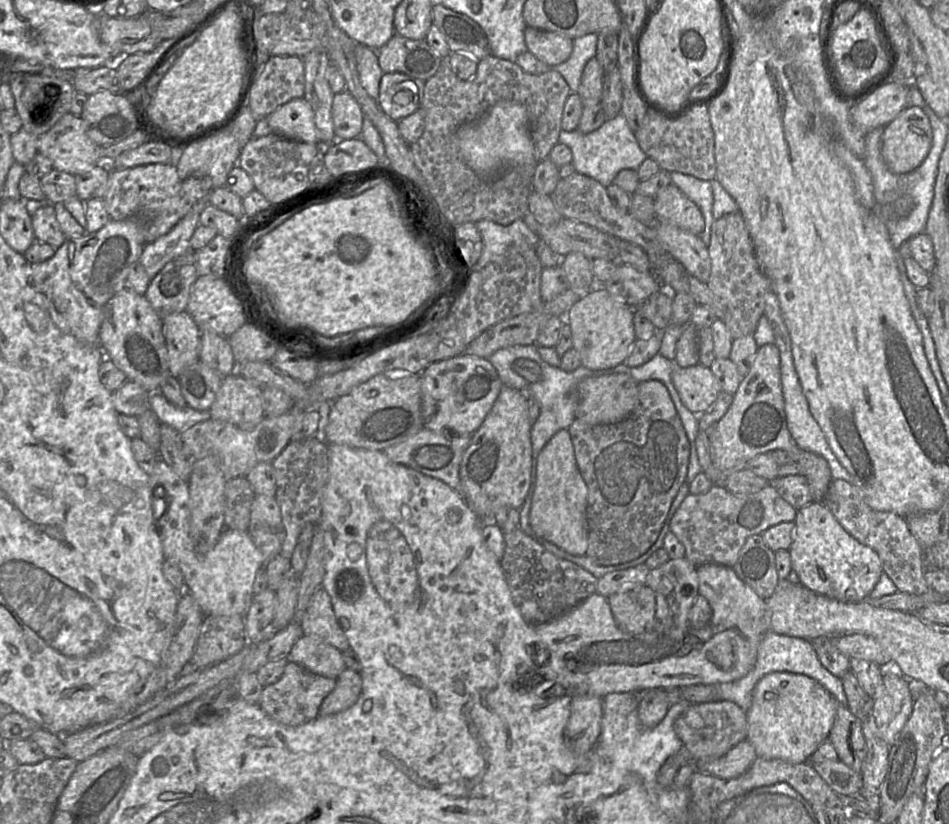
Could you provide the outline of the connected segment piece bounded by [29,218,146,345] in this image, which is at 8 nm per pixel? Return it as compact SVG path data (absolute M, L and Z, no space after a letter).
M134 218L120 221L110 219L95 233L67 238L50 259L36 264L29 263L29 277L35 289L52 301L58 313L67 322L72 335L82 342L99 345L99 330L105 306L116 293L125 288L129 268L140 259L145 244L142 224L139 221Z

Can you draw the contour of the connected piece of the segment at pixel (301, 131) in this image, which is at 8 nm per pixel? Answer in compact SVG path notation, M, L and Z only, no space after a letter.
M304 97L290 100L266 118L273 133L291 140L318 144L314 113Z

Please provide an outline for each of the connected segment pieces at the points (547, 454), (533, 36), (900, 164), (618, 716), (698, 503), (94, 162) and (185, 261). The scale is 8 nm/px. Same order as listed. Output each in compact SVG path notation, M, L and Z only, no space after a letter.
M561 429L546 443L537 458L536 483L529 514L532 530L569 554L585 555L588 548L587 497L588 489L576 463L570 433L568 429Z
M530 26L524 31L527 50L549 66L561 64L570 57L573 39L562 33Z
M906 107L884 127L881 154L895 174L908 173L927 157L933 133L923 108Z
M636 692L611 693L602 698L601 732L594 747L598 755L618 769L638 775L651 790L658 786L656 776L665 761L677 754L683 743L674 730L674 722L690 705L686 700L672 704L663 719L654 727L644 727L638 716L639 699Z
M769 482L760 491L736 496L724 484L713 484L703 494L688 494L670 522L670 531L685 548L685 558L695 566L716 563L733 567L746 539L781 522L794 521L797 509L784 500Z
M71 113L37 137L37 148L51 160L54 169L72 175L103 164L103 147L88 137L85 121Z
M188 250L169 261L151 280L144 296L161 319L186 310L190 290L199 277L196 251Z

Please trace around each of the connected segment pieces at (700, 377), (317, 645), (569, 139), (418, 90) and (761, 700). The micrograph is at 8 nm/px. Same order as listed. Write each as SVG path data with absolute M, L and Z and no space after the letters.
M701 364L685 368L675 366L672 382L683 405L696 415L705 412L721 392L711 369Z
M302 635L287 657L312 673L334 679L347 668L342 652L317 635Z
M622 112L590 133L562 130L558 143L571 149L573 156L571 164L574 166L575 172L591 177L605 187L613 183L619 171L623 169L637 170L641 163L648 158L639 146Z
M400 72L383 73L378 104L392 120L398 122L421 106L425 81Z
M785 671L768 673L754 687L752 703L746 712L746 739L753 745L757 757L807 762L828 738L838 705L823 685L806 675Z

